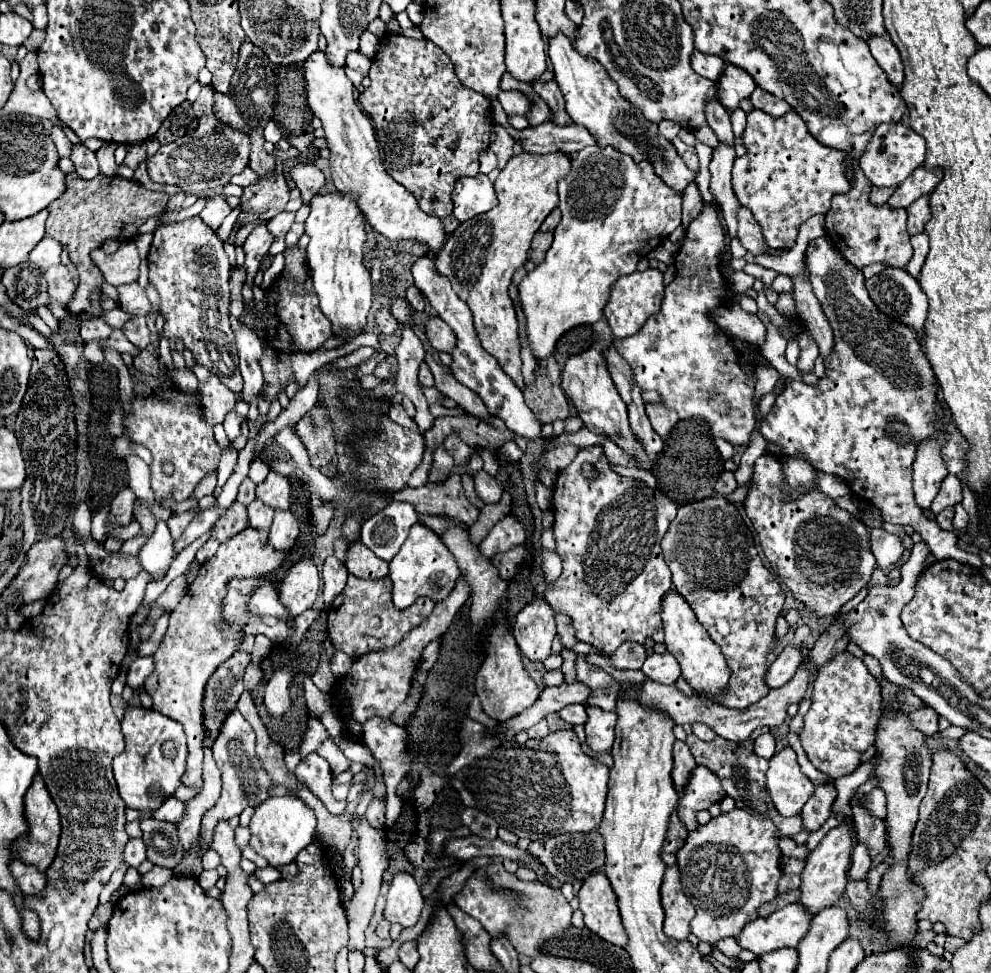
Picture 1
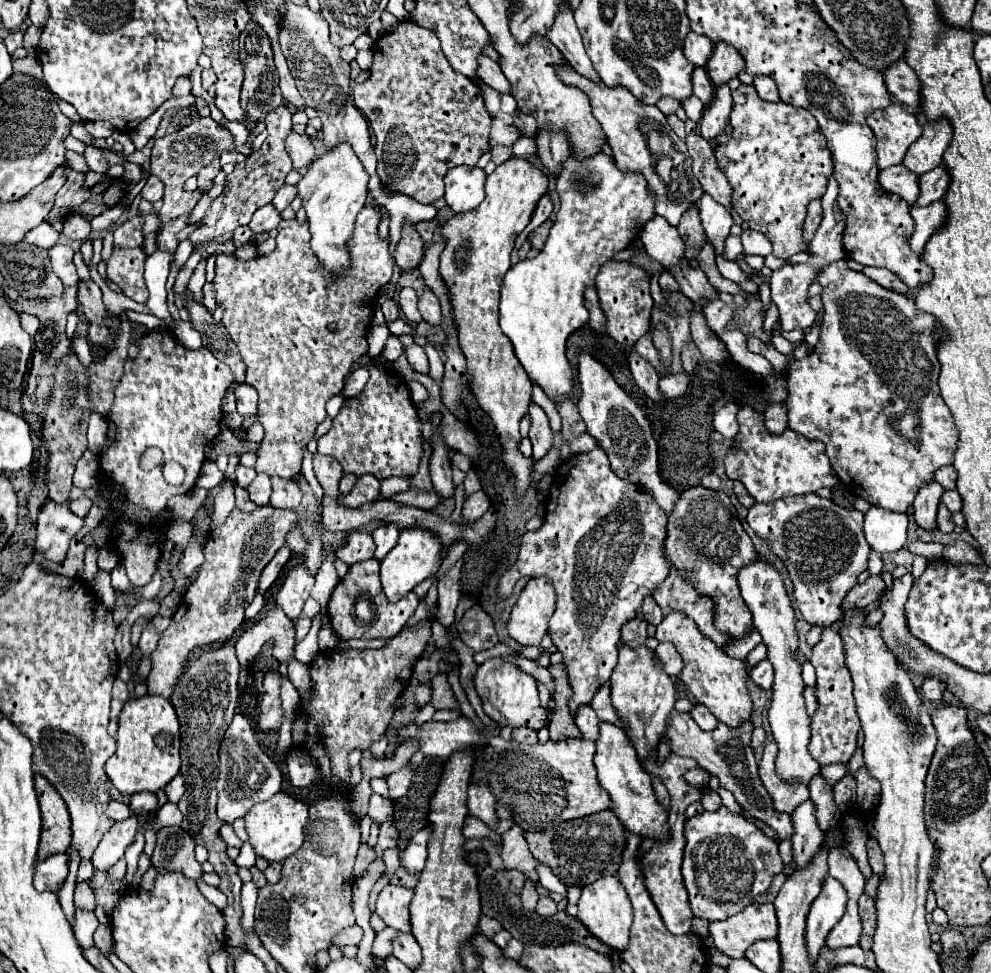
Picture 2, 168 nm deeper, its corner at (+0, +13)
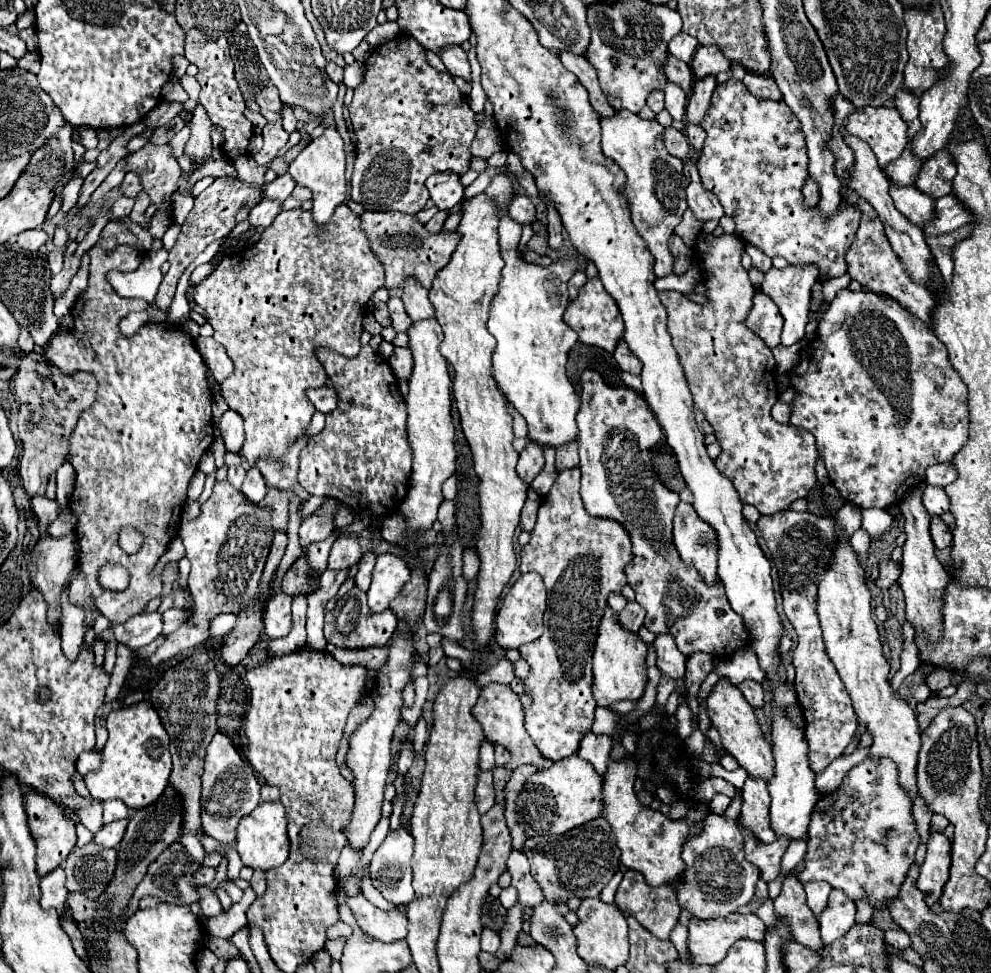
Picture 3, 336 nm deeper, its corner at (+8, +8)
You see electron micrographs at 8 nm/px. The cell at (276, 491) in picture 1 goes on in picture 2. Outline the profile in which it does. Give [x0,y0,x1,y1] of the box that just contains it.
[213,206,393,478]

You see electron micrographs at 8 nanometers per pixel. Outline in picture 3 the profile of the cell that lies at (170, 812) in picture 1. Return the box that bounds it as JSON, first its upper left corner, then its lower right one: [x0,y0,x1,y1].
[103,801,131,823]

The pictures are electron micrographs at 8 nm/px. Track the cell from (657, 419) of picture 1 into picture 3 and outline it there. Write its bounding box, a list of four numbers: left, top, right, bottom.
[613,339,643,375]

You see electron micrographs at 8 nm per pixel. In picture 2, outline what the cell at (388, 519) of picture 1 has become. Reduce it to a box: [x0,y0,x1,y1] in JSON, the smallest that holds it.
[373,526,399,562]

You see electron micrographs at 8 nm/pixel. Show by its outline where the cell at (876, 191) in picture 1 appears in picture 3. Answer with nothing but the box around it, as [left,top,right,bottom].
[891,183,933,225]

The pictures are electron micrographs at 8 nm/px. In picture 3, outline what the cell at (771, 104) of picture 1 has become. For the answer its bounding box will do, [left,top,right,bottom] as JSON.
[743,75,781,101]

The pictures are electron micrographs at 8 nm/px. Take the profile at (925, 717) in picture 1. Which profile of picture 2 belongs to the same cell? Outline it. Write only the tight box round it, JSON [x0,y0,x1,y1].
[921,678,945,702]

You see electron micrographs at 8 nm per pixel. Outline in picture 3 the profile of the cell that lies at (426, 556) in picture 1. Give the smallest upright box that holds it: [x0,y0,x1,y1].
[367,553,407,613]

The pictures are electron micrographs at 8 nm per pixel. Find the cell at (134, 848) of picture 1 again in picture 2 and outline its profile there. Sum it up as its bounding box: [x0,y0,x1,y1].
[93,816,137,872]

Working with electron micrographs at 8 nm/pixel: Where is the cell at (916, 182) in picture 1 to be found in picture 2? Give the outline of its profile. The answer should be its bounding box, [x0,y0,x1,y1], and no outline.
[903,118,953,176]

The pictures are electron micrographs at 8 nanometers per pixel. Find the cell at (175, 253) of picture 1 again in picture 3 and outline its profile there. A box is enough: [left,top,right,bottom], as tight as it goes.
[195,337,233,383]

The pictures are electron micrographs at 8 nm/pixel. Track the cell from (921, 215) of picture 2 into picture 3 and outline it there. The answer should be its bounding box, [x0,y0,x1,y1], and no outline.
[923,195,971,235]

